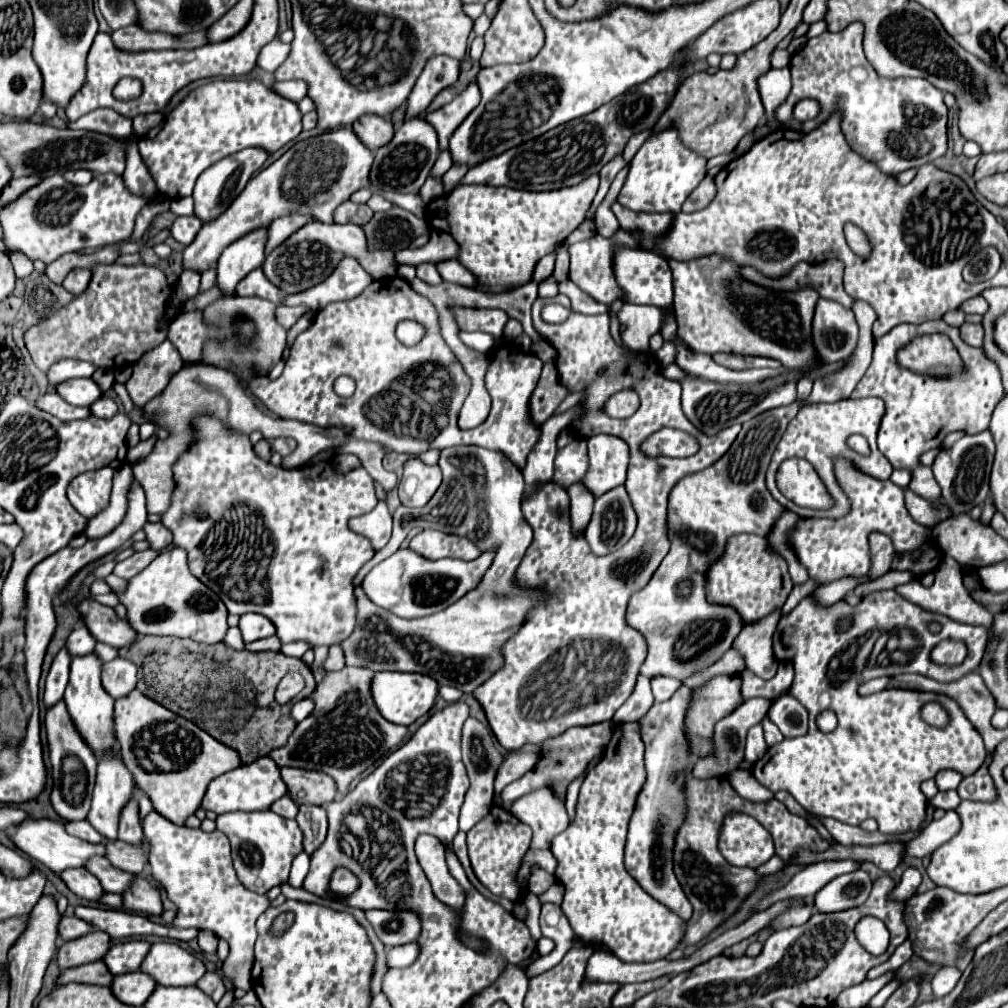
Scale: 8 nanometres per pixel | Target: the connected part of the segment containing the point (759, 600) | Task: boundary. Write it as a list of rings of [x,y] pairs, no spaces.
[[[737,534],[731,536],[725,544],[725,550],[719,560],[715,560],[705,574],[705,594],[707,602],[733,606],[737,614],[741,614],[743,626],[755,624],[761,618],[769,616],[777,608],[781,608],[791,592],[793,584],[787,572],[787,564],[781,556],[773,554],[767,548],[763,536],[757,534]]]

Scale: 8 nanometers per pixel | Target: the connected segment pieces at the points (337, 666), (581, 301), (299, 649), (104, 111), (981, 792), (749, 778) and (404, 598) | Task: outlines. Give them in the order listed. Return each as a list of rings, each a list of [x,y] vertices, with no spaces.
[[[337,644],[329,646],[329,654],[325,658],[325,662],[321,664],[325,670],[341,670],[345,666],[345,658],[343,658],[343,652]]]
[[[571,280],[561,282],[559,284],[559,290],[569,296],[573,312],[579,312],[579,314],[603,314],[603,312],[607,312],[607,306],[605,304],[597,302],[595,298],[591,298],[585,292],[581,292],[581,288],[575,286]]]
[[[287,642],[287,644],[281,644],[281,652],[287,654],[287,656],[295,656],[295,658],[301,658],[305,652],[309,650],[309,644],[297,644],[297,642]]]
[[[97,108],[85,116],[81,116],[75,122],[69,122],[69,128],[81,128],[81,130],[93,130],[101,134],[111,134],[115,138],[131,138],[131,118],[117,114],[111,108]]]
[[[993,754],[987,756],[983,768],[979,768],[973,776],[967,776],[961,780],[957,792],[963,800],[981,800],[981,802],[989,802],[995,798],[995,786],[993,780],[989,776],[989,764],[993,760]]]
[[[737,768],[737,770],[731,770],[731,772],[727,774],[727,778],[729,778],[731,786],[737,790],[737,794],[743,796],[743,798],[747,798],[747,800],[765,802],[765,800],[773,798],[773,794],[771,794],[763,784],[759,784],[759,782],[753,778],[753,774],[747,772],[747,770],[739,770],[739,768]]]
[[[399,548],[393,556],[387,560],[379,562],[361,582],[361,588],[365,596],[401,616],[401,618],[421,618],[427,614],[435,614],[445,610],[449,604],[471,592],[473,588],[479,586],[485,570],[491,566],[491,560],[495,556],[495,550],[491,548],[489,552],[481,554],[473,562],[461,562],[461,560],[425,560],[423,556],[417,556],[417,552],[411,552],[409,548]]]

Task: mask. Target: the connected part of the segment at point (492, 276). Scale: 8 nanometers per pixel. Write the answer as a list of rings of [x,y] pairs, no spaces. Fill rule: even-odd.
[[[599,174],[585,178],[577,186],[559,188],[551,192],[527,192],[527,190],[513,190],[513,188],[495,188],[495,186],[459,186],[453,192],[435,198],[429,202],[427,220],[433,230],[441,230],[453,236],[459,246],[457,260],[475,276],[479,292],[511,292],[531,282],[535,264],[545,256],[551,254],[583,220],[591,202],[599,188]]]

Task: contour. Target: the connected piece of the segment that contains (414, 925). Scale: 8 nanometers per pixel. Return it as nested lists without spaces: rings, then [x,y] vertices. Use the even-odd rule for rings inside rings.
[[[369,910],[365,918],[371,922],[377,938],[387,946],[401,946],[407,942],[415,942],[419,932],[419,920],[413,912],[385,912],[385,910]]]

